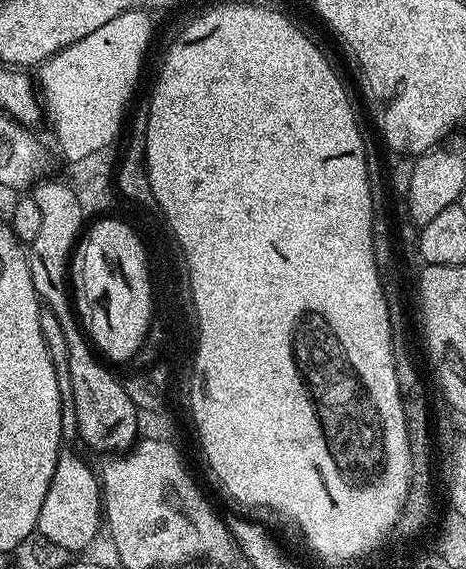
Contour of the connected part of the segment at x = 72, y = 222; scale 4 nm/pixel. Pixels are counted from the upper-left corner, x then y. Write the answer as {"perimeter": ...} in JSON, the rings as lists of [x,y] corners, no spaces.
{"perimeter":[[[51,179],[38,181],[31,190],[31,197],[41,213],[41,225],[35,240],[29,243],[27,253],[35,292],[42,303],[53,310],[57,320],[63,320],[63,306],[73,306],[69,288],[67,292],[67,264],[82,235],[85,213],[70,183],[64,179]]]}

